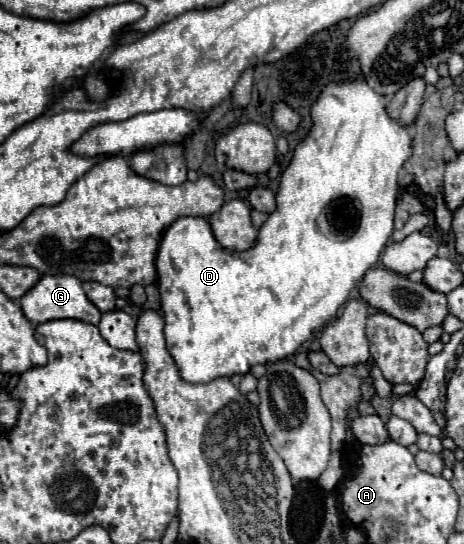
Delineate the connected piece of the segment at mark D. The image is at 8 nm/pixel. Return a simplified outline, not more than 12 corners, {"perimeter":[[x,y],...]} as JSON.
{"perimeter":[[364,74],[312,104],[248,252],[156,256],[194,384],[297,353],[394,230],[410,128]]}

